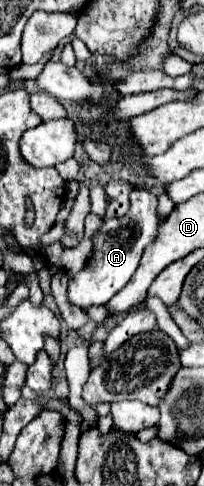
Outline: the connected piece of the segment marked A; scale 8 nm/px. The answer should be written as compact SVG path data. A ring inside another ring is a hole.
M132 190L130 202L132 206L126 216L104 222L100 236L96 236L96 254L92 256L92 260L88 260L88 268L84 268L84 272L78 272L78 276L68 276L68 298L84 310L94 304L108 304L108 300L116 296L134 276L140 266L144 248L158 236L158 228L162 224L162 218L158 214L158 198L148 190Z

